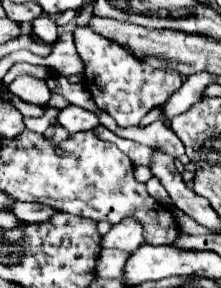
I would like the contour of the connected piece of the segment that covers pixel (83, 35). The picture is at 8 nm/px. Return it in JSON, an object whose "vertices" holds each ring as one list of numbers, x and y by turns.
{"vertices":[[90,26,74,30,76,50,84,62,84,86,92,94,96,106,108,112,118,126,138,126,150,108,166,104,168,98,182,86,182,76,172,68,153,69,149,64,124,50,118,42,104,38]]}

